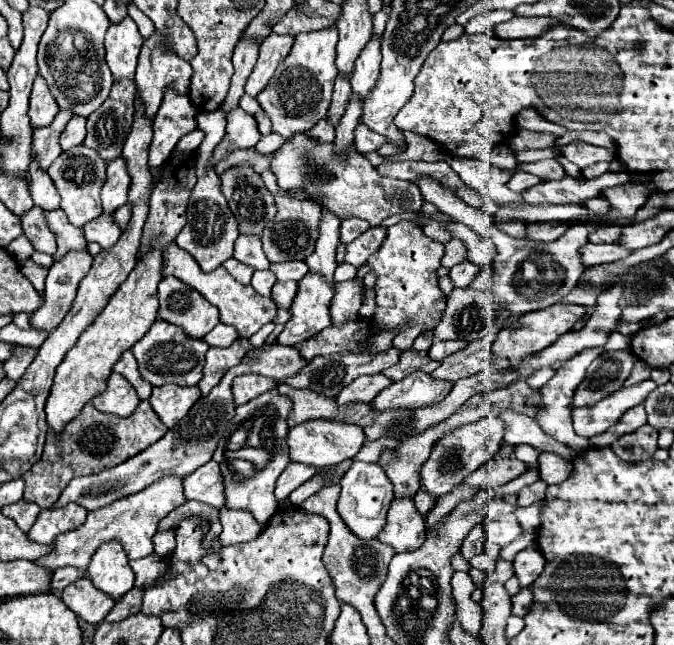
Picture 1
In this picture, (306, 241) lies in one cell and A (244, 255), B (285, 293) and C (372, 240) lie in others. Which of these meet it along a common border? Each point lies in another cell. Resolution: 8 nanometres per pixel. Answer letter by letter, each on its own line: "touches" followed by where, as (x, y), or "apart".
A: touches (264, 251)
B: apart
C: apart

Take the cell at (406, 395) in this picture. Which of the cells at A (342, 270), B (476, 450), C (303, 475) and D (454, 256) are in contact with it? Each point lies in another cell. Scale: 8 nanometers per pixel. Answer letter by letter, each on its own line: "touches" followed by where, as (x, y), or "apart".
A: apart
B: apart
C: apart
D: apart

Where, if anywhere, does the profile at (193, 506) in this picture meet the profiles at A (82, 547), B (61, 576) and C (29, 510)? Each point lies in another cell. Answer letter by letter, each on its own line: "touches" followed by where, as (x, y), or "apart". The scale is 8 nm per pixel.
A: touches (168, 514)
B: apart
C: apart

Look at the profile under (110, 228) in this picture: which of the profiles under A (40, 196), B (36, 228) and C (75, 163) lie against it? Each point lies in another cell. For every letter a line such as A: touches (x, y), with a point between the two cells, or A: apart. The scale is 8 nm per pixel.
A: apart
B: apart
C: touches (92, 219)

